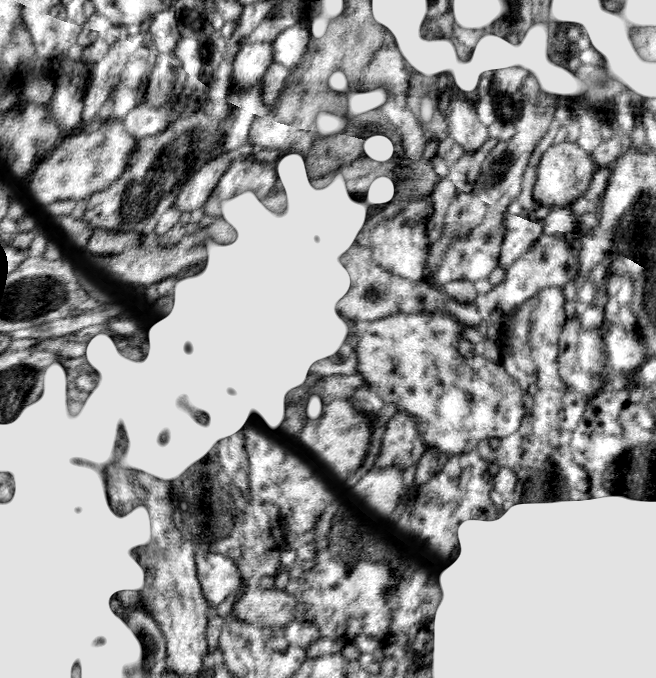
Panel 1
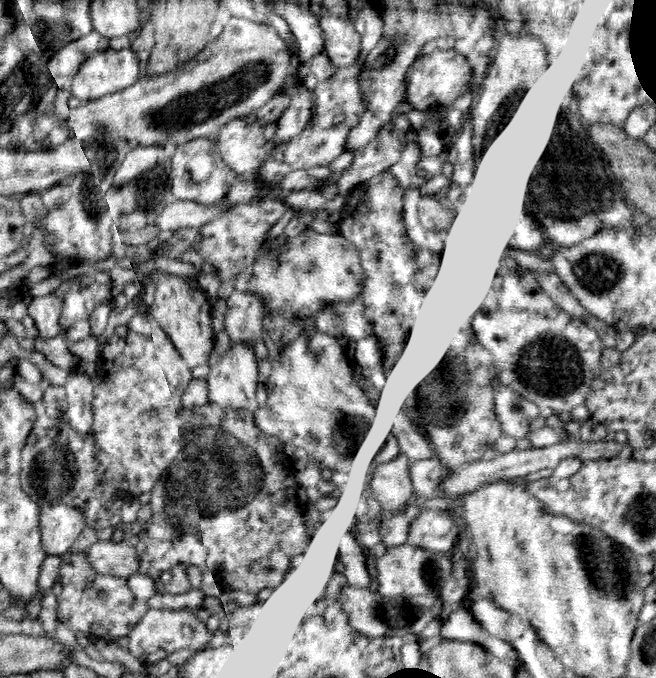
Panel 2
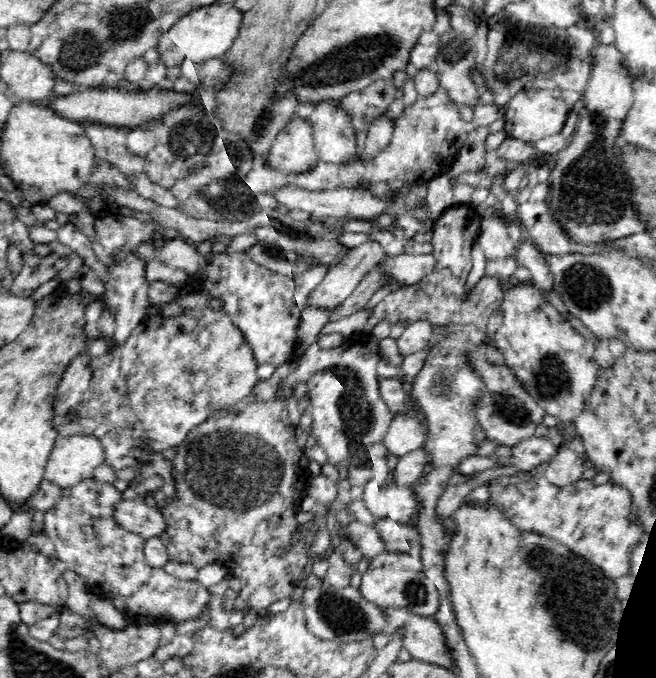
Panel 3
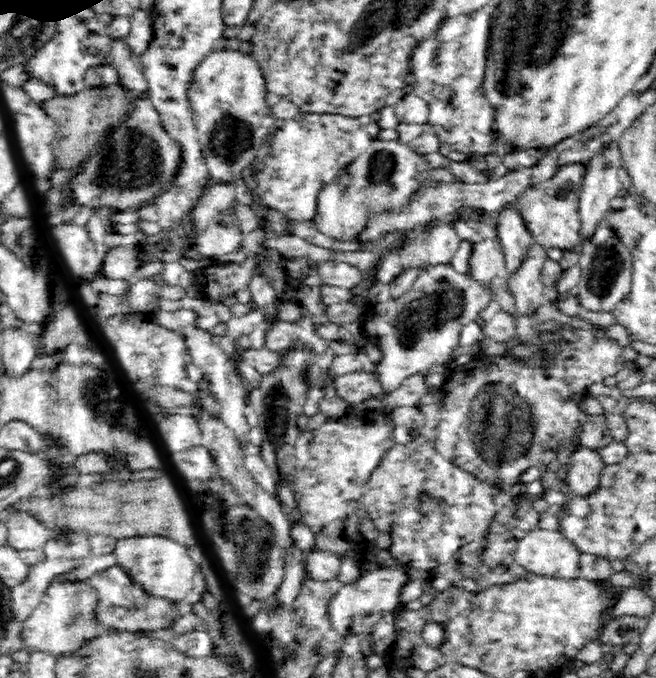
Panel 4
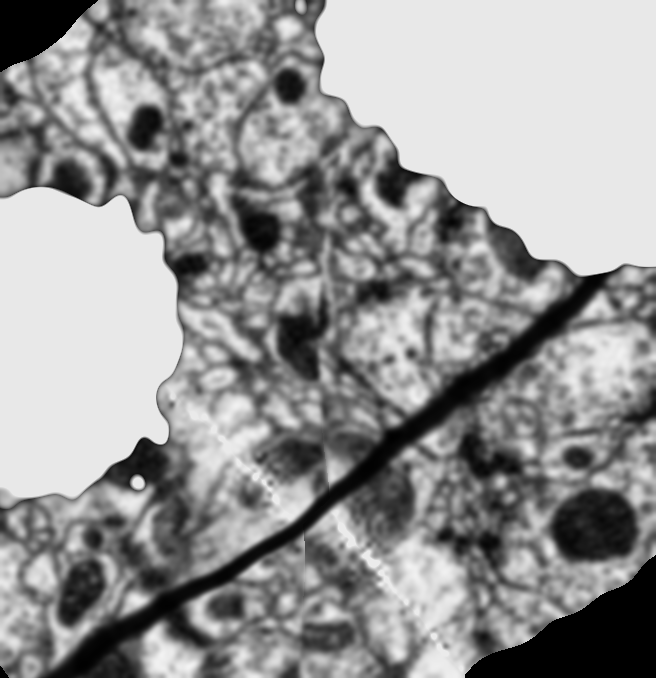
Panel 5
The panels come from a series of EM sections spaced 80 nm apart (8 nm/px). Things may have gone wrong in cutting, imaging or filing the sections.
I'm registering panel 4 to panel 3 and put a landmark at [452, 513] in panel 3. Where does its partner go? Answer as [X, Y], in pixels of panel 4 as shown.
[499, 169]

